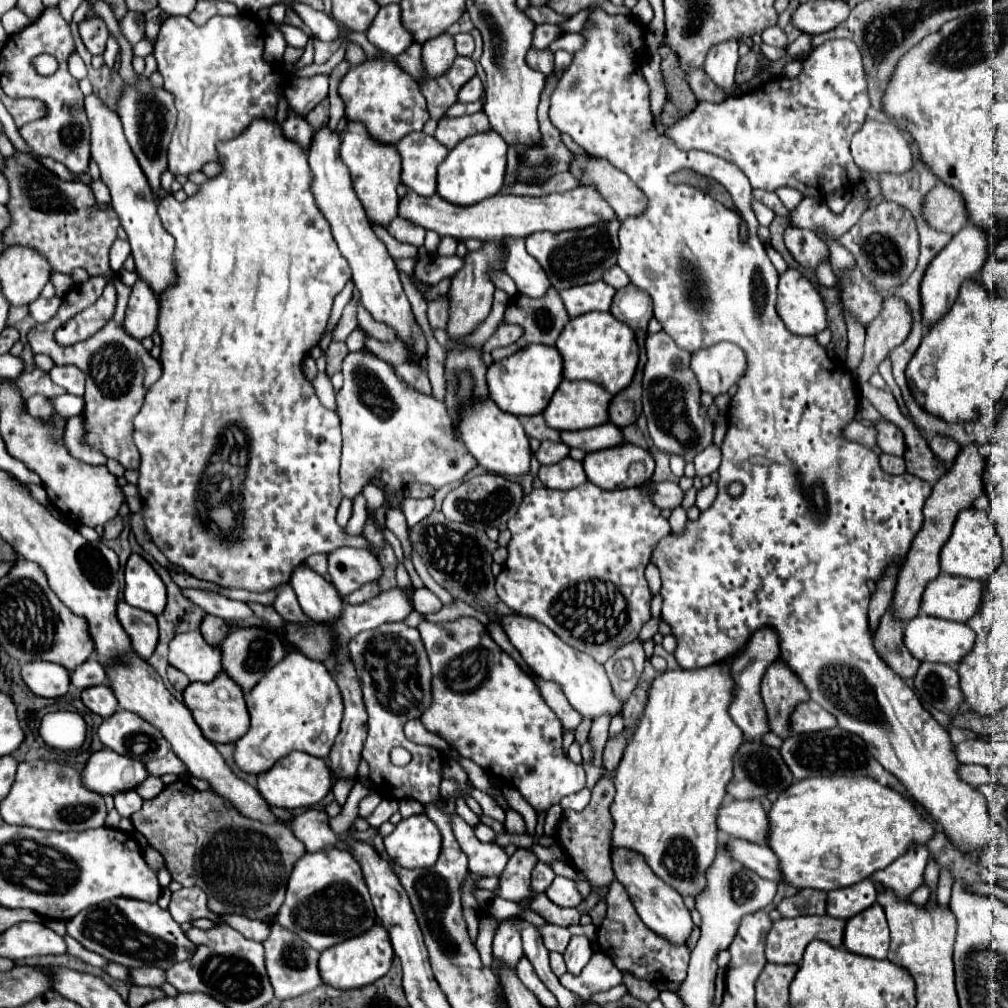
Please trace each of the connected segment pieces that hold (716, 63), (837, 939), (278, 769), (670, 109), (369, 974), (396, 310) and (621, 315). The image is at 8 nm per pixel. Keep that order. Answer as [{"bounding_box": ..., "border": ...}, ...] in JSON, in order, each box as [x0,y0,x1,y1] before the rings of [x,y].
[{"bounding_box":[704,39,741,96],"border":[[[728,39],[710,49],[704,63],[704,71],[716,85],[729,90],[731,96],[738,96],[741,93],[735,82],[736,65],[738,65],[738,41]]]},{"bounding_box":[766,915,846,965],"border":[[[804,915],[804,917],[774,921],[774,925],[772,925],[772,929],[768,931],[768,937],[766,937],[766,959],[770,963],[796,963],[798,965],[802,961],[802,953],[804,953],[806,945],[814,939],[826,941],[832,947],[842,947],[844,927],[846,927],[844,919],[834,919],[830,915],[822,915],[822,917]]]},{"bounding_box":[258,751,332,809],"border":[[[294,751],[280,759],[270,771],[258,775],[258,791],[266,799],[268,805],[282,807],[282,809],[298,809],[298,807],[312,807],[322,801],[332,787],[332,773],[324,759],[318,759],[308,753]]]},{"bounding_box":[660,53,696,127],"border":[[[668,53],[662,63],[662,77],[664,77],[664,87],[666,87],[666,103],[660,115],[660,121],[670,127],[684,115],[688,115],[696,107],[696,97],[692,89],[682,81],[682,73],[678,67],[678,59],[674,53]]]},{"bounding_box":[320,925,394,989],"border":[[[374,925],[366,935],[356,935],[348,939],[348,943],[338,943],[338,947],[330,947],[320,955],[320,975],[326,985],[334,989],[358,989],[374,983],[390,971],[394,959],[394,949],[390,945],[388,931],[382,925]]]},{"bounding_box":[308,127,426,359],"border":[[[320,127],[314,133],[314,141],[312,141],[310,151],[308,151],[308,165],[310,165],[310,171],[314,175],[312,193],[316,197],[316,203],[318,203],[320,211],[324,213],[324,217],[328,219],[330,227],[332,227],[334,239],[340,247],[340,253],[350,263],[352,281],[360,291],[362,305],[370,311],[370,315],[374,319],[394,327],[398,339],[402,339],[402,341],[414,339],[416,353],[422,359],[426,359],[426,339],[424,339],[424,333],[422,333],[420,325],[414,319],[408,297],[404,295],[396,265],[394,265],[392,257],[388,255],[384,243],[374,235],[374,231],[370,227],[370,221],[366,217],[366,211],[364,211],[360,199],[356,197],[356,193],[352,189],[350,171],[342,163],[338,149],[340,149],[340,139],[328,127]]]},{"bounding_box":[610,285,654,335],"border":[[[626,285],[616,291],[610,313],[634,329],[636,335],[648,333],[648,321],[654,317],[652,299],[634,285]]]}]

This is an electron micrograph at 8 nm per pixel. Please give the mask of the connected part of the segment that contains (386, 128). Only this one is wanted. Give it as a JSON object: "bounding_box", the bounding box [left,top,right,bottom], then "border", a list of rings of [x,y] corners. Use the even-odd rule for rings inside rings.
{"bounding_box":[338,53,430,143],"border":[[[386,53],[350,67],[340,81],[338,93],[346,103],[346,119],[362,121],[368,133],[382,143],[398,143],[404,135],[422,131],[430,117],[426,111],[426,99],[420,93],[416,79],[398,67],[396,57]]]}

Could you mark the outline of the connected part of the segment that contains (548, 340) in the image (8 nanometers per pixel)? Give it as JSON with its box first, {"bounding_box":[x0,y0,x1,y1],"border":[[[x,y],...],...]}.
{"bounding_box":[490,289,570,359],"border":[[[550,289],[550,291],[548,291],[544,297],[540,297],[540,299],[530,299],[530,297],[520,295],[520,293],[514,295],[514,297],[510,299],[510,303],[508,303],[504,321],[506,321],[506,323],[516,323],[516,325],[524,327],[524,335],[522,335],[516,343],[512,343],[512,345],[508,345],[508,347],[494,349],[494,351],[490,353],[492,359],[504,359],[504,357],[514,355],[516,351],[524,349],[524,347],[528,347],[528,345],[532,345],[532,343],[554,345],[556,339],[558,339],[558,335],[562,333],[562,329],[564,329],[566,323],[570,321],[570,317],[568,317],[568,313],[566,313],[566,309],[564,309],[564,303],[562,303],[560,295],[556,293],[556,289]]]}

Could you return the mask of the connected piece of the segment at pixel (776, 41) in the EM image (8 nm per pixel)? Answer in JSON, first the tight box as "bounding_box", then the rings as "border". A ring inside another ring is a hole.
{"bounding_box":[762,27,786,47],"border":[[[770,27],[766,31],[762,31],[762,41],[766,45],[774,45],[774,47],[786,47],[786,35],[780,27]]]}

